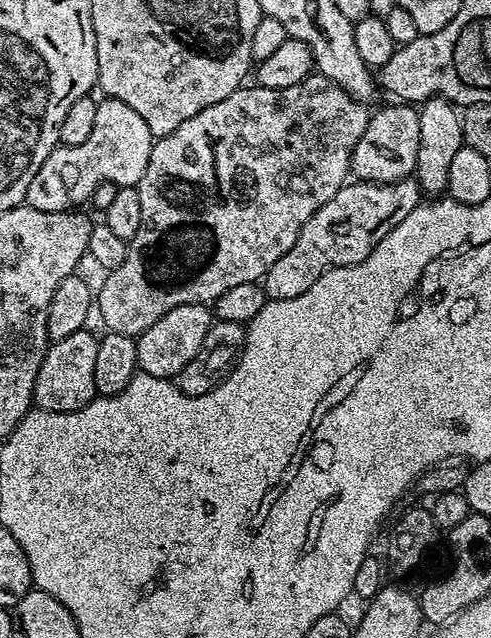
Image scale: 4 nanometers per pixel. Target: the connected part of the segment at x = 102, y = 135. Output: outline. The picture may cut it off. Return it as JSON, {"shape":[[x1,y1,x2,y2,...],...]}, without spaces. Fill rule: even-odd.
{"shape":[[104,97,99,102,93,132,85,139,85,144,66,147,67,158,52,156,37,168,37,176,29,184,26,205,41,212,61,212,75,210,84,202,90,203,93,192,103,182,113,185,138,187,141,176,149,164,153,139,149,124,121,100]]}

